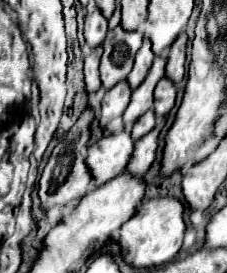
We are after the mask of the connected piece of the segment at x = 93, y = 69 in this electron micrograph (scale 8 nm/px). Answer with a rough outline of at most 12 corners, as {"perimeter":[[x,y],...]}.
{"perimeter":[[103,48],[85,58],[85,90],[95,94],[101,88],[99,60]]}

